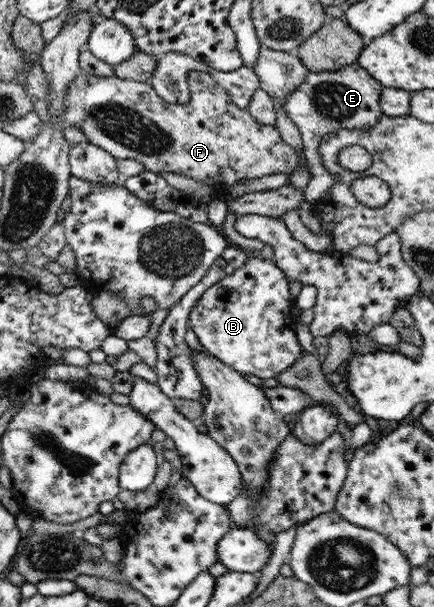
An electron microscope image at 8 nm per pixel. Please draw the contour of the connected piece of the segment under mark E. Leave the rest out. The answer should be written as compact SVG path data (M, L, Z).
M354 63L345 65L334 72L309 72L302 85L298 85L292 93L288 94L282 104L285 114L295 123L301 133L303 141L303 155L311 171L311 180L303 189L303 194L308 202L315 202L327 197L327 193L334 185L334 178L330 171L322 165L319 154L319 143L324 136L331 135L339 129L369 130L377 125L383 116L379 104L379 97L384 86L372 75L368 74L360 65Z

